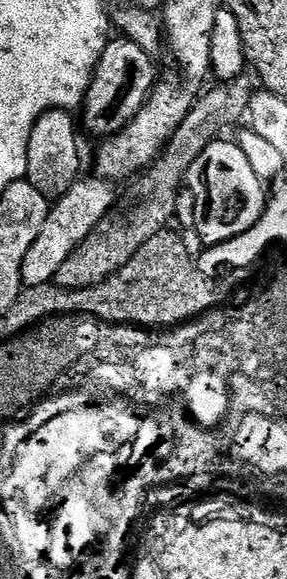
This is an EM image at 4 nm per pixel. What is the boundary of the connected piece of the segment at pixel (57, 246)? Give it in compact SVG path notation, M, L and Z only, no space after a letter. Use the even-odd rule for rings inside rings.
M83 177L78 183L74 183L69 193L51 203L51 212L45 217L45 225L41 225L41 233L37 233L37 241L29 245L29 253L25 253L25 261L21 265L24 288L48 286L54 280L57 269L65 265L65 261L79 248L81 241L85 241L85 237L93 233L95 226L112 214L116 203L115 191L111 187L114 186L108 180Z

